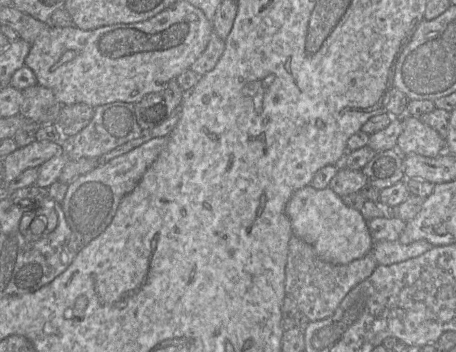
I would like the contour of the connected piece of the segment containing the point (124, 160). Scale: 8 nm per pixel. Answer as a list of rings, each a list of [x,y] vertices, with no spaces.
[[[169,136],[150,139],[133,150],[100,164],[69,184],[61,203],[64,215],[81,247],[98,237],[111,223],[121,200],[138,185],[147,169],[169,142]]]

